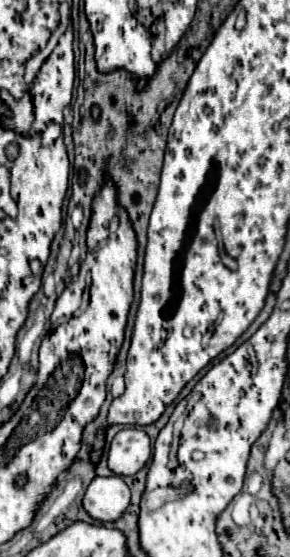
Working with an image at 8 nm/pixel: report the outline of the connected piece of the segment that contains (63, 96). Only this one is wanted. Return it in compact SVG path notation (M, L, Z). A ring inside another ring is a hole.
M68 26L58 47L56 47L47 60L44 62L38 72L38 77L32 85L32 99L34 99L34 107L36 107L36 131L44 131L44 127L50 123L50 121L56 121L56 123L62 123L62 111L64 107L70 105L70 99L72 99L72 85L74 85L74 52L73 49L73 27Z

